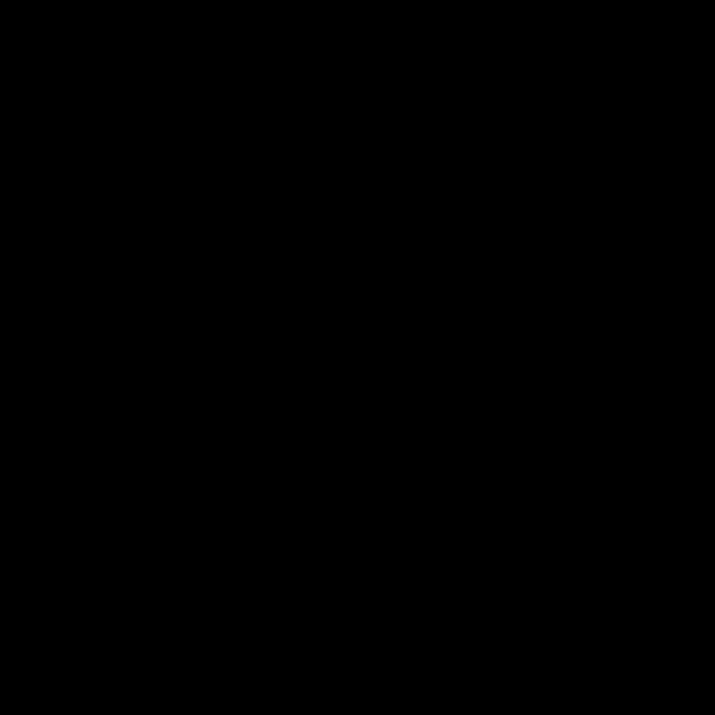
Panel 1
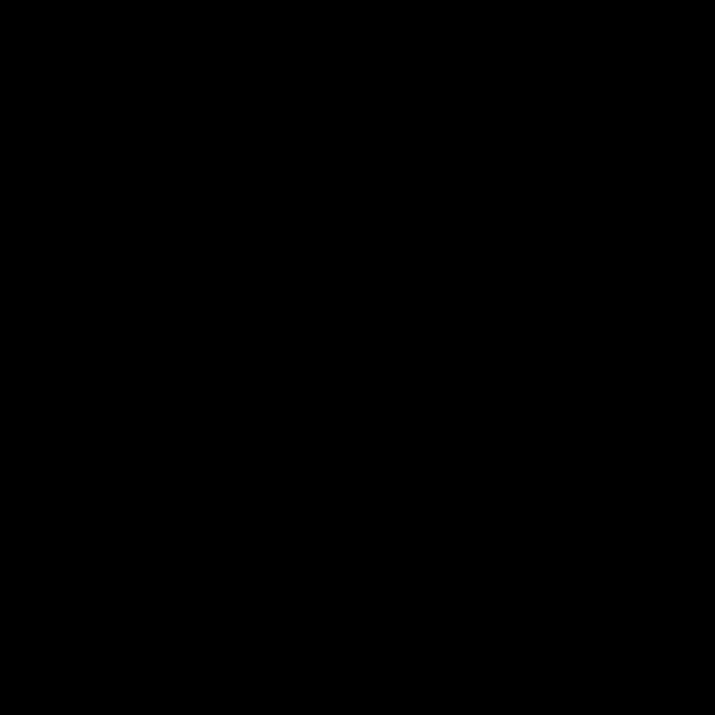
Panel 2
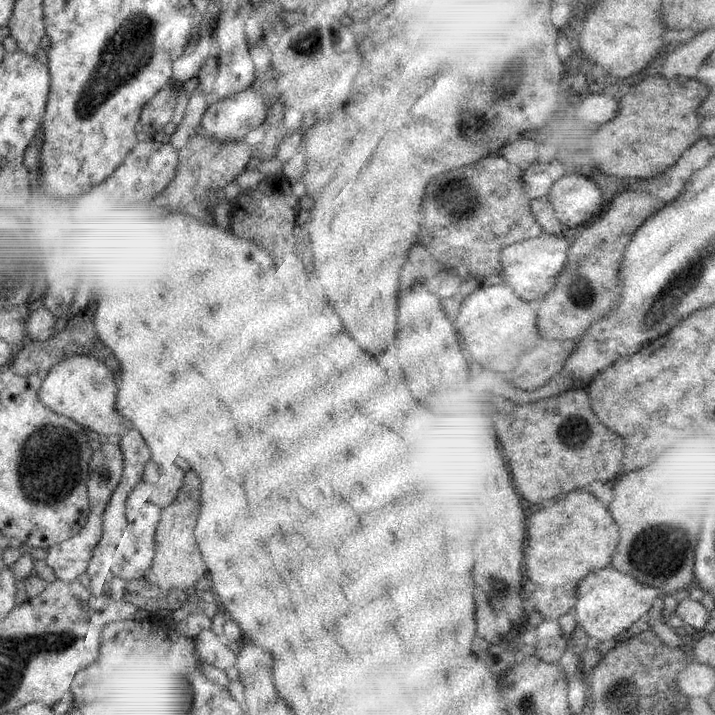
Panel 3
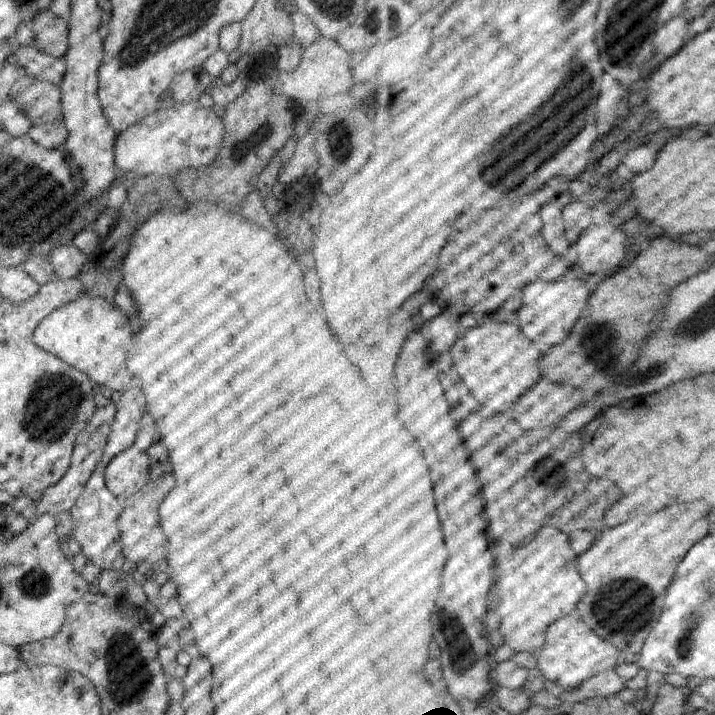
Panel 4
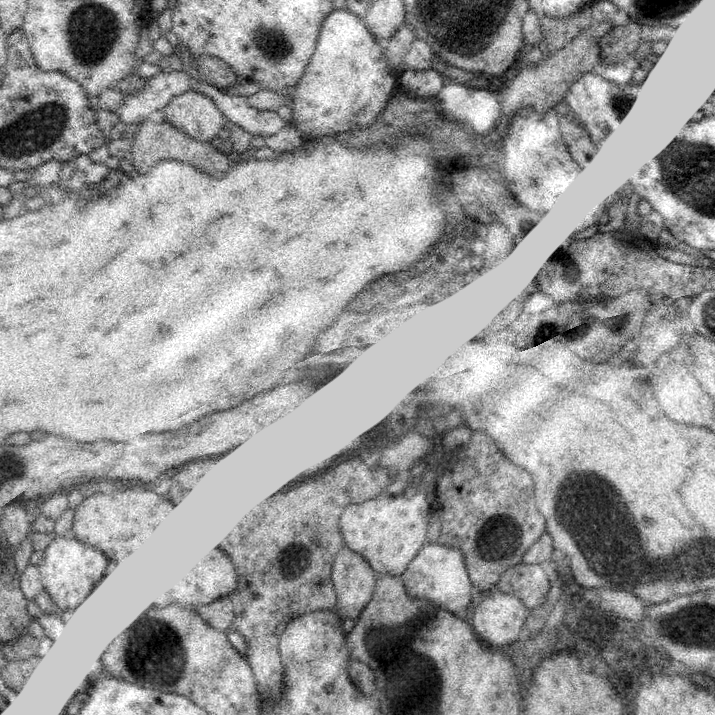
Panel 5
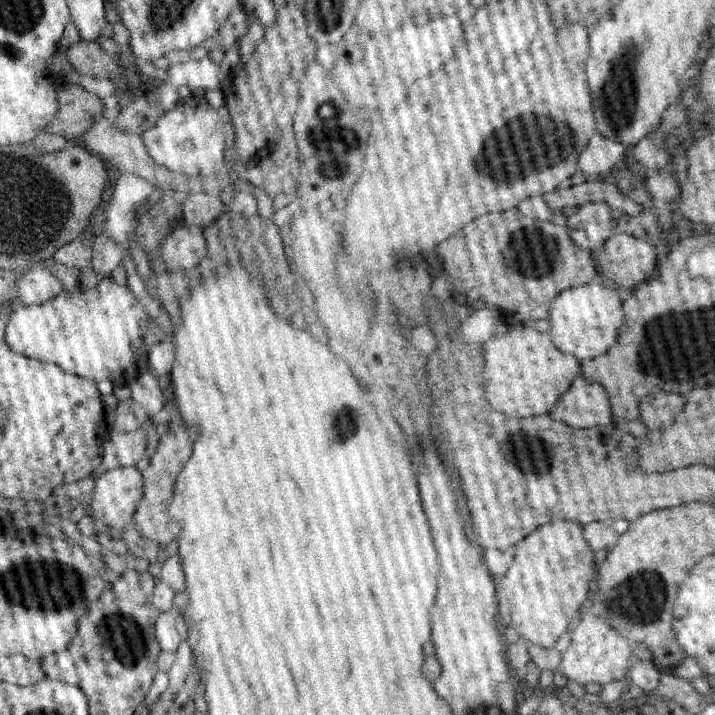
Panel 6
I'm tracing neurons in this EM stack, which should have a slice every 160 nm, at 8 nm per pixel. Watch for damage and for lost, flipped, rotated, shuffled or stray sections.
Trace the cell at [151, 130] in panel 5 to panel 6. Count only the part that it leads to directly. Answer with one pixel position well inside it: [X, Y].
[152, 519]

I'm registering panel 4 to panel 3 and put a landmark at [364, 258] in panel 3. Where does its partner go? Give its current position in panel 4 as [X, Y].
[370, 272]

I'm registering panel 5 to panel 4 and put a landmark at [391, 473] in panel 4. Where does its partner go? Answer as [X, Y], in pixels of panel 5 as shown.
[213, 384]

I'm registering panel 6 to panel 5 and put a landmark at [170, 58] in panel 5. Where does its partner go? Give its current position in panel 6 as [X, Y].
[62, 504]

